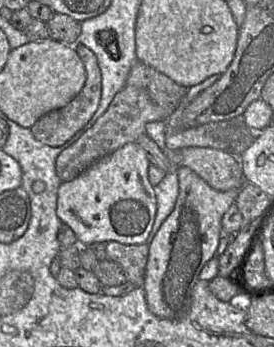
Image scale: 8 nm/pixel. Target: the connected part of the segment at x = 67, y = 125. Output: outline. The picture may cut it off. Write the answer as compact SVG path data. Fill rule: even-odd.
M77 43L74 47L86 70L86 81L83 88L66 106L45 114L30 128L39 142L51 147L65 144L81 130L92 118L101 100L102 76L96 55L81 43Z

